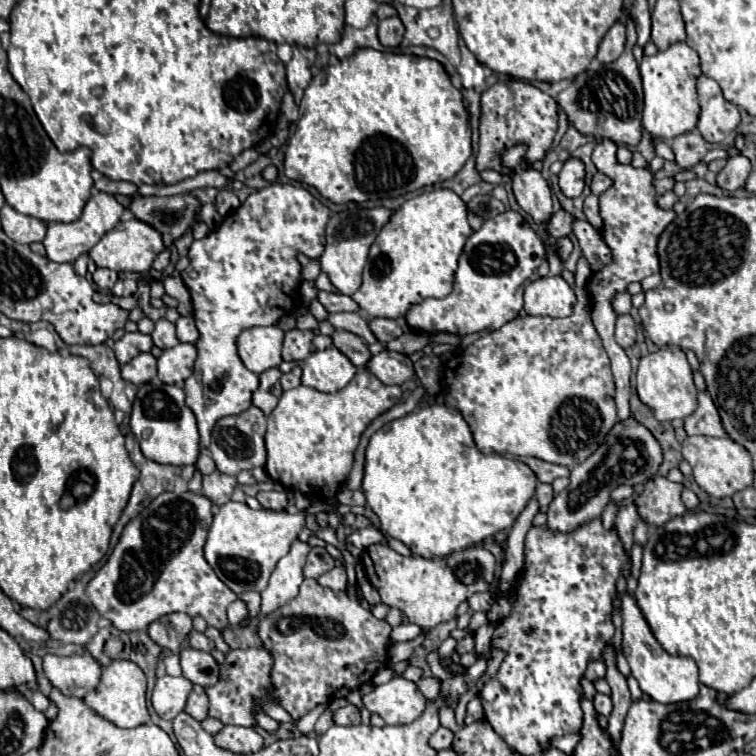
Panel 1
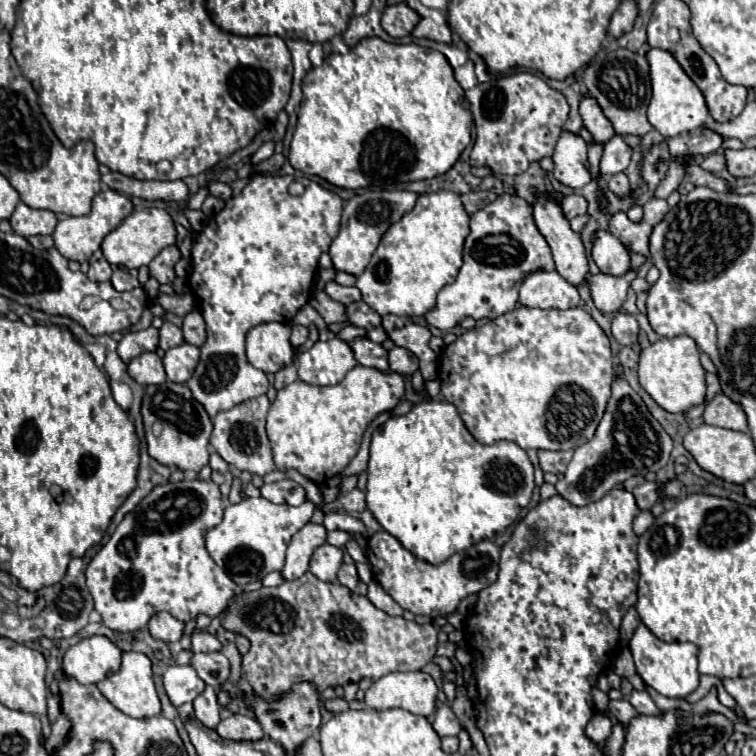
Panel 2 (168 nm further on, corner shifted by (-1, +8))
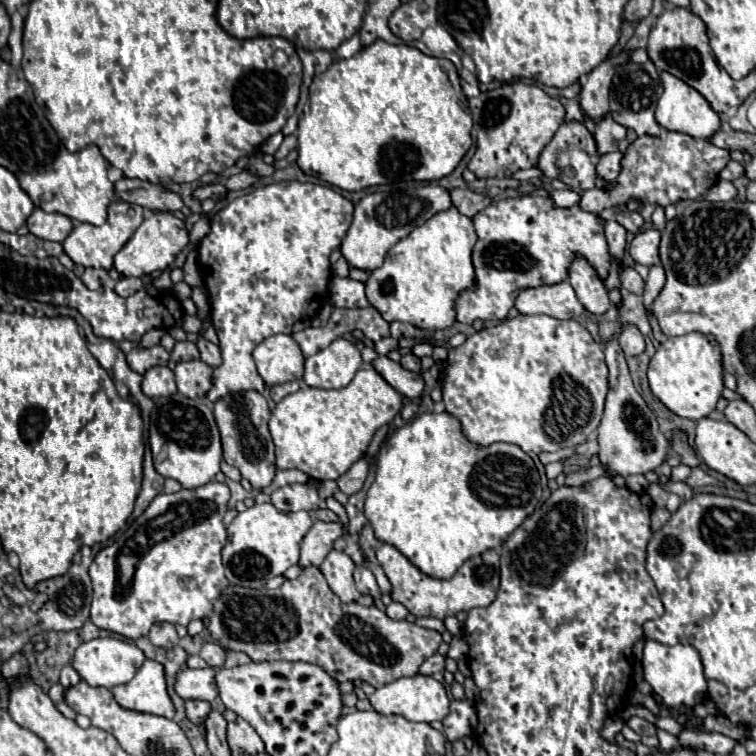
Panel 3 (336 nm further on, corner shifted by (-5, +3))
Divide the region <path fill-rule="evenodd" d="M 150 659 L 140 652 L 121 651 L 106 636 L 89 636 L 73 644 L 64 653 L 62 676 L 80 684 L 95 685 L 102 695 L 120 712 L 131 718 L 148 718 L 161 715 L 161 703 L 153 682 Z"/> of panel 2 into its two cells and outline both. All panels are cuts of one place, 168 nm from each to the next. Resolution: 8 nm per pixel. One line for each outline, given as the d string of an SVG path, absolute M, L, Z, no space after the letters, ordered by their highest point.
M106 636L82 638L64 653L61 674L80 684L96 685L120 669L122 654Z
M123 651L121 655L120 669L112 675L108 675L96 687L106 699L120 712L131 718L148 718L161 715L161 703L156 693L153 682L152 664L150 659L140 652Z

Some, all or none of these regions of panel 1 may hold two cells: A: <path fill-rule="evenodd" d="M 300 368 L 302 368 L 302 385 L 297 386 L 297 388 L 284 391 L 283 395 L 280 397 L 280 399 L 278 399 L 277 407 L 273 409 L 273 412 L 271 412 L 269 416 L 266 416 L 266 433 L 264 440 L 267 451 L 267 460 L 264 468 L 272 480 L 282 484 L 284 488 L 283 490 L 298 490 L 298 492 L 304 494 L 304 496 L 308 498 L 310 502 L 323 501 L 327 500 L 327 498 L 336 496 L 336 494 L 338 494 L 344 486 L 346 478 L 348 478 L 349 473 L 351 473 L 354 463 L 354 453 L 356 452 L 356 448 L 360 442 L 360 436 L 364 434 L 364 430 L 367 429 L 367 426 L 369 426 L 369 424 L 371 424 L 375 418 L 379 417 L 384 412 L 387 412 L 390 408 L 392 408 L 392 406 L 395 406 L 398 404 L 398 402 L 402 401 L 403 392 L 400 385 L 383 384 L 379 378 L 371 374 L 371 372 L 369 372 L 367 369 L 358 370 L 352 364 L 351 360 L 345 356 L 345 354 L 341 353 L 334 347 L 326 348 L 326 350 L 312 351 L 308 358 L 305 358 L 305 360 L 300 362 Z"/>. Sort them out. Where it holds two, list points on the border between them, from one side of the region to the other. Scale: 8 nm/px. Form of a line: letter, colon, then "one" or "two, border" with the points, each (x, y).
A: two, border (358, 370), (343, 387), (334, 392), (323, 392), (314, 387), (301, 385)

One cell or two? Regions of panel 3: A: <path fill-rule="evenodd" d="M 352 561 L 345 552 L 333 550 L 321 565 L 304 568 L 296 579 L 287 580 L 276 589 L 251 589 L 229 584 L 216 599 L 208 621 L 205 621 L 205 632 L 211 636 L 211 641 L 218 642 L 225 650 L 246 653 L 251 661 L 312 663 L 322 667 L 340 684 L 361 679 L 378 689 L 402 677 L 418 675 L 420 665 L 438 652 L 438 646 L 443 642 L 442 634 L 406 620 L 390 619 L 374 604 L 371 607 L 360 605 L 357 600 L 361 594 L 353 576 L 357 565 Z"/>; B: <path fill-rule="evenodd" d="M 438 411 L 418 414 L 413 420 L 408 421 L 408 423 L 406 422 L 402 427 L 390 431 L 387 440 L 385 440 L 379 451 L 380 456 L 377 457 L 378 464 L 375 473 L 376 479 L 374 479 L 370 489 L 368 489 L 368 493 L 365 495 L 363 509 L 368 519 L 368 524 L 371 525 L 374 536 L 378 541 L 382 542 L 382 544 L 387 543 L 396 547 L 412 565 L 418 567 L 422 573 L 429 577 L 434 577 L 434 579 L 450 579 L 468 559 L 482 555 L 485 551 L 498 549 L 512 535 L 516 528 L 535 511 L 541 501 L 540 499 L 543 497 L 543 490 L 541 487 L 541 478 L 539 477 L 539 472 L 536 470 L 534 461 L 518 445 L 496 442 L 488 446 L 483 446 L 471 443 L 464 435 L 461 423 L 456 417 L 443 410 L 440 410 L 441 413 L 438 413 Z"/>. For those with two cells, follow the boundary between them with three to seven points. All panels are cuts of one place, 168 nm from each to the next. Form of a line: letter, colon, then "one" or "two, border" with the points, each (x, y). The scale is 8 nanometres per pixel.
A: two, border (319, 566), (318, 568), (327, 585), (344, 602), (356, 602)
B: one

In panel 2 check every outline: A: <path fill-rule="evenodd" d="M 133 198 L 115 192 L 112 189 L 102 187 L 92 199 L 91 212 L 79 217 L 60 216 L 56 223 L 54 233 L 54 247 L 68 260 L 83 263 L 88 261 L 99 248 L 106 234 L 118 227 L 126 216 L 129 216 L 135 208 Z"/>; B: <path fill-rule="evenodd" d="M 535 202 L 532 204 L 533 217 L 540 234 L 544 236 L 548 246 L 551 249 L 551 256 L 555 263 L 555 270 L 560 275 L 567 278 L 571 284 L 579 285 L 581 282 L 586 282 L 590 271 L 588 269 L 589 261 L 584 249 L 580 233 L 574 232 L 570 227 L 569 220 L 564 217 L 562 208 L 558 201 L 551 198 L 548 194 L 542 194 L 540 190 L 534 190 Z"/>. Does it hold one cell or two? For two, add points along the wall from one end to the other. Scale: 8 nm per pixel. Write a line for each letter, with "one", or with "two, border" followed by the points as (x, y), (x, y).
A: one
B: one

